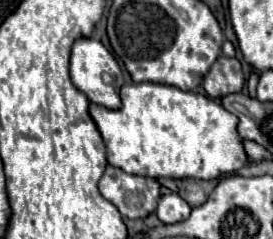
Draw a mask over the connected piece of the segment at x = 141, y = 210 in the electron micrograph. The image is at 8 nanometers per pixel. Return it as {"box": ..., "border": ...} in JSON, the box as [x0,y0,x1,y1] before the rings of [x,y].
{"box":[99,165,159,219],"border":[[[111,165],[99,181],[99,191],[129,219],[145,219],[157,209],[159,201],[159,183],[155,179],[129,175]]]}

